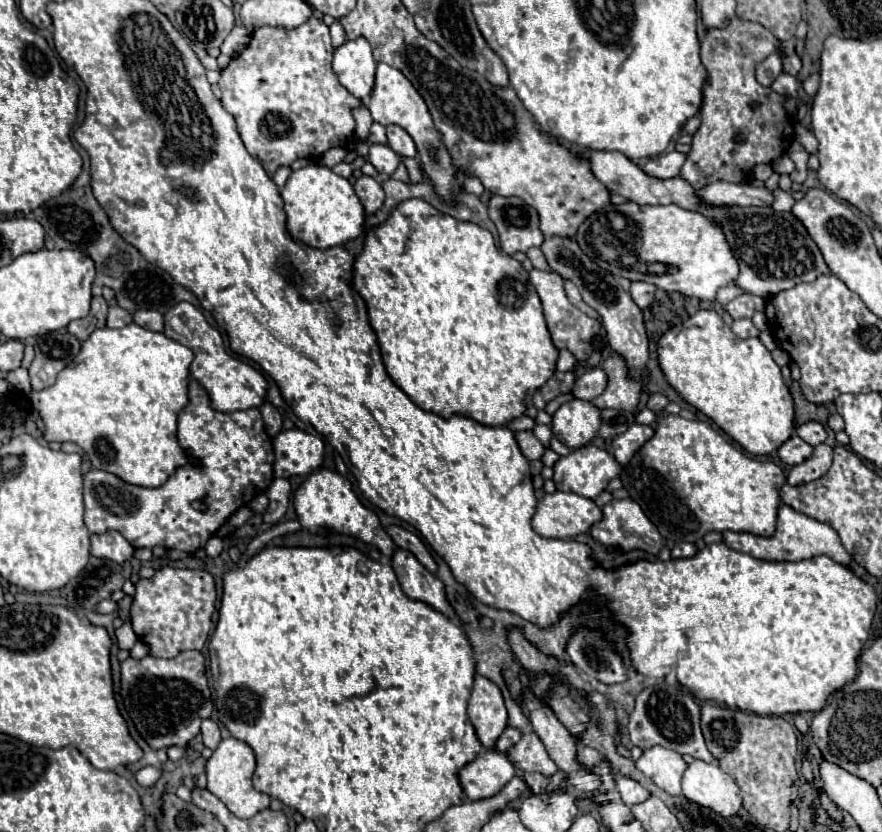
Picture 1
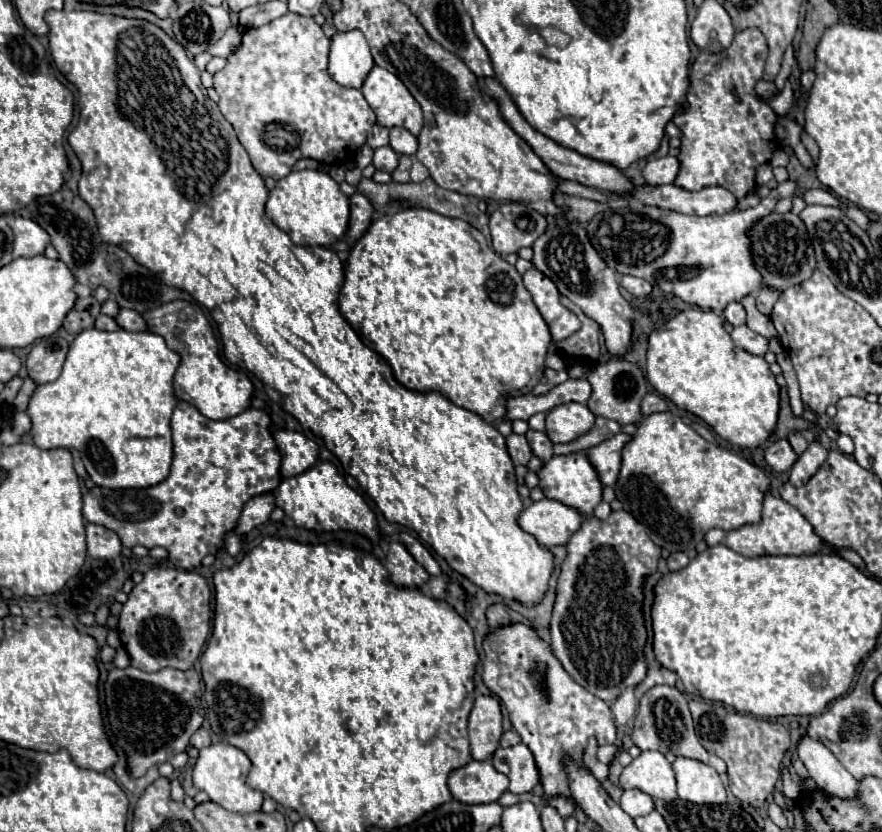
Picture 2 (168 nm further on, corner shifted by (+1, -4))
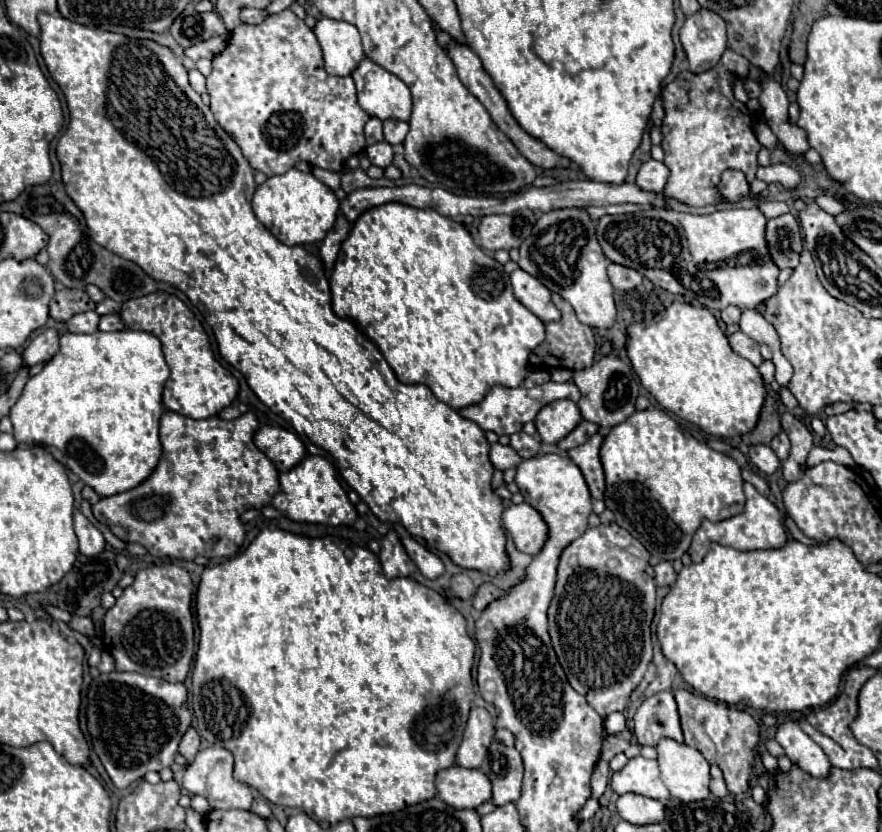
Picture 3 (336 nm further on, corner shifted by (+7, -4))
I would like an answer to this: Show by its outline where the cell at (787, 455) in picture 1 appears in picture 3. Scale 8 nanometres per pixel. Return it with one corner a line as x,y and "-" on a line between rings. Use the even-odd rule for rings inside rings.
753,445
749,449
749,459
753,465
757,465
759,471
763,471
767,475
775,473
781,465
781,461
777,459
777,455
773,453
773,449
769,445

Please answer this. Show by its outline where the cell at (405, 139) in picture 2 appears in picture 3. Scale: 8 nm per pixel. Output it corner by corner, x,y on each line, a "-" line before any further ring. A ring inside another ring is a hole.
387,119
383,121
383,133
385,133
385,141
391,145
401,145
403,139
407,137
409,125
403,121
395,121
395,119

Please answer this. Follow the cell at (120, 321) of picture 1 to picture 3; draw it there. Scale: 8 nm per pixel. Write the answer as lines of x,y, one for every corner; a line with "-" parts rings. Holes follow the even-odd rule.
85,311
85,313
73,315
65,325
71,333
95,333
99,325
99,315
95,311

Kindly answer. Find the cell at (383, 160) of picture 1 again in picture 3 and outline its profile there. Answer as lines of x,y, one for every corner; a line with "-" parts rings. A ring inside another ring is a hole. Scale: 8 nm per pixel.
381,141
381,143
375,143
371,147
367,147
367,155
369,155
369,161
377,167
389,167
391,161
393,161
393,149
387,141

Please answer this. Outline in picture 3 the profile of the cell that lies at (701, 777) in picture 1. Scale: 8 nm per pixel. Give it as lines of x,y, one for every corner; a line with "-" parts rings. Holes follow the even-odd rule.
661,739
657,745
661,779
679,801
701,801
709,797
709,763
693,747

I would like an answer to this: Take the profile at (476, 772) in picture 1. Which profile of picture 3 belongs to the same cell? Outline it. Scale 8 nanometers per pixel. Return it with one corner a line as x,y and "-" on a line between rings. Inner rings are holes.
459,765
439,771
437,779
435,779
435,787
439,791
439,797
455,809
477,809
481,803
491,801
491,795
493,795
491,781
481,769
467,769
467,767
459,767

